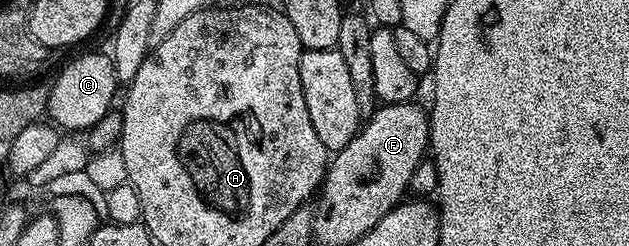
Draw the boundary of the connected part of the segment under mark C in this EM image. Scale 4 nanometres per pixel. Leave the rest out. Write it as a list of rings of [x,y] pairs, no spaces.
[[[89,52],[86,56],[77,56],[58,74],[57,81],[52,81],[49,90],[48,119],[66,133],[84,133],[93,128],[95,122],[109,115],[114,107],[113,95],[116,94],[117,87],[119,81],[113,69],[112,55],[105,53],[104,56],[101,52]]]

